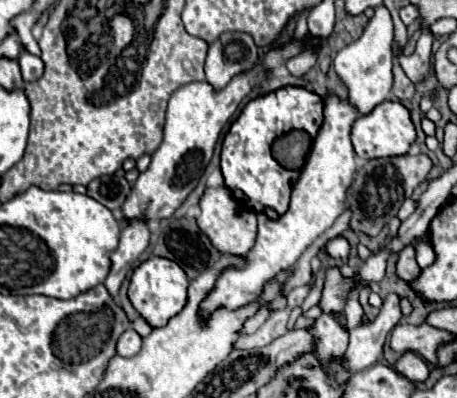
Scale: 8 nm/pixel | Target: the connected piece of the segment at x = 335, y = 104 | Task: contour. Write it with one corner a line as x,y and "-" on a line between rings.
334,95
324,97
324,123
314,139
312,151
300,171
300,177
292,187
292,199
290,199
288,211
274,221
264,213
258,215
256,243
246,255
240,255
244,259
244,265
224,267
216,279
214,289
200,303
198,313
204,321
216,309
222,309
222,307
240,309
244,305
254,303
270,279
290,269
300,259
300,255
310,247
310,243
334,225
338,215
344,211
346,189
350,187
352,175
356,171
354,149
350,143
350,129
356,117
358,113
354,111
354,107
350,107
350,103
340,101

